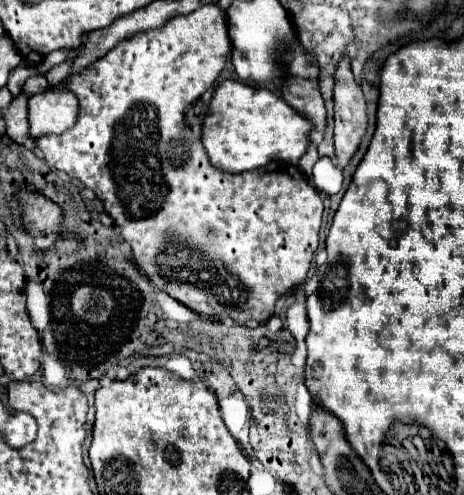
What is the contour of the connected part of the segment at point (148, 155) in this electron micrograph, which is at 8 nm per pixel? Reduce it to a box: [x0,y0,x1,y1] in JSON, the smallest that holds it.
[37,5,323,323]

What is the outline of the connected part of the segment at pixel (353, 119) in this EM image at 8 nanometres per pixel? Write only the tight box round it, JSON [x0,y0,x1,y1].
[335,59,367,167]

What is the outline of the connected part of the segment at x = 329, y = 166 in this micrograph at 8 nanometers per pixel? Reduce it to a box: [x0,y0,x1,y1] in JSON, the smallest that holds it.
[313,157,343,197]

